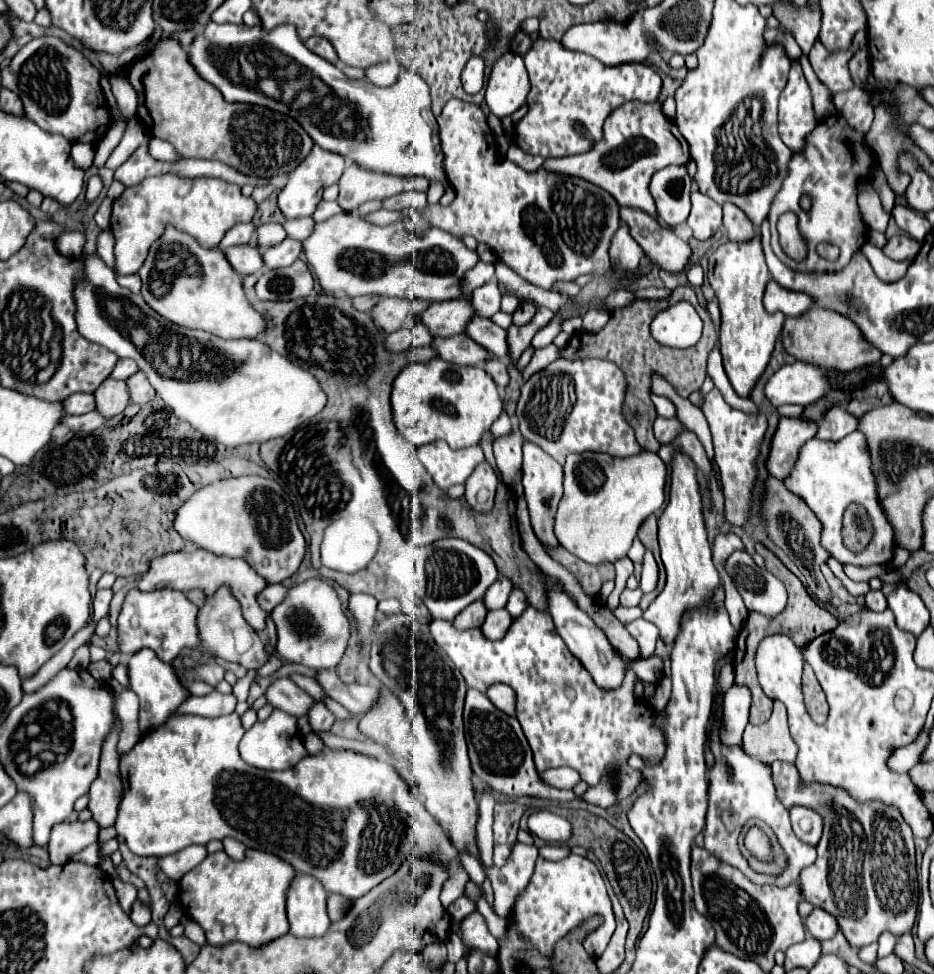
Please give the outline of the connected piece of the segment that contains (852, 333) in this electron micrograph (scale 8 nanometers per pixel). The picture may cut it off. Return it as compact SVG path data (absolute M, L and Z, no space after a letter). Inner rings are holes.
M817 306L813 310L807 310L807 314L803 314L801 318L785 320L783 346L797 360L805 360L825 370L851 372L855 368L869 366L881 360L881 352L873 348L871 342L865 342L865 336L861 334L861 330L857 330L857 324L853 324L853 320L845 318L845 314L837 314L835 310L823 310Z

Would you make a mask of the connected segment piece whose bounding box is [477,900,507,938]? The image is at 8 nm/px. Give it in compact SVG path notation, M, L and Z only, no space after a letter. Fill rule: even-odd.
M479 900L479 902L477 902L477 912L481 912L481 916L485 918L485 922L487 922L487 926L489 926L489 932L491 932L495 938L497 938L501 932L507 930L505 918L495 916L495 912L493 912L491 906L487 904L487 900Z

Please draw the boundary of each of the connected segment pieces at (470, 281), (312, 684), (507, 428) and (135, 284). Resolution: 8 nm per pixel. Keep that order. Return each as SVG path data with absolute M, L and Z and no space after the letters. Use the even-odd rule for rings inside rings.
M479 262L473 270L469 270L465 276L465 280L463 280L463 294L465 294L465 298L467 298L467 294L471 294L475 288L479 288L479 286L483 286L483 284L487 284L489 280L493 280L493 264L487 264L487 262Z
M291 674L289 676L301 690L305 690L307 694L311 694L313 698L315 698L315 702L319 702L325 694L323 694L323 690L321 690L321 686L313 680L313 678L309 678L309 676L301 676L301 674Z
M503 409L501 413L501 418L491 426L491 434L493 434L493 440L497 440L497 438L501 438L501 436L507 436L507 434L511 434L513 432L513 426L511 426L510 417L505 414Z
M117 274L117 282L125 288L129 288L133 294L139 294L141 292L141 278L139 274L133 274L133 276L119 276Z

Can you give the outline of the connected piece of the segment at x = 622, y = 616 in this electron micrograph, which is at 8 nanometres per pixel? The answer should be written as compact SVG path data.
M619 605L614 611L614 616L622 623L627 624L643 616L643 611L639 607L624 607Z

